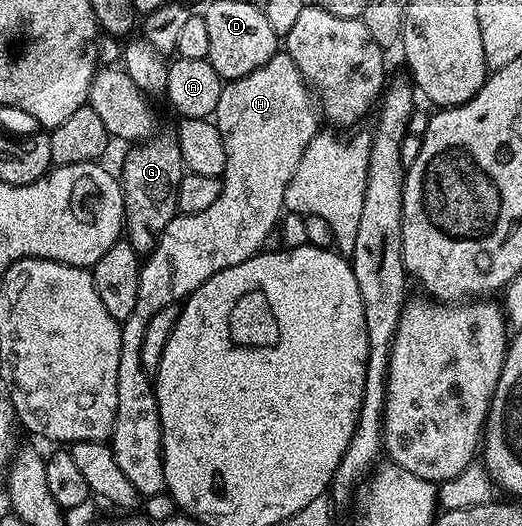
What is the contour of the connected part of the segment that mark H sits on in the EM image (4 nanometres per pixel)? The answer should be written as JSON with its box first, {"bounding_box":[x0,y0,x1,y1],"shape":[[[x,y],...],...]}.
{"bounding_box":[111,52,319,498],"shape":[[[284,52],[273,54],[271,60],[263,64],[263,68],[255,68],[255,72],[247,76],[226,81],[221,87],[215,123],[226,149],[226,170],[220,176],[219,197],[203,212],[178,213],[177,217],[171,220],[171,224],[163,228],[163,232],[157,237],[155,248],[141,263],[139,296],[135,296],[135,312],[131,312],[131,316],[127,316],[127,320],[121,323],[117,411],[111,445],[119,468],[126,473],[127,480],[131,481],[138,495],[148,498],[165,490],[157,392],[154,379],[150,371],[143,368],[141,359],[143,332],[147,332],[147,324],[151,316],[159,312],[159,308],[184,303],[193,290],[199,288],[199,284],[211,280],[215,272],[223,272],[223,268],[243,264],[243,260],[258,253],[266,245],[264,242],[269,233],[272,230],[274,233],[278,229],[283,217],[287,184],[291,184],[291,176],[295,176],[295,168],[299,168],[299,160],[303,160],[307,144],[311,144],[313,137],[319,133],[317,118],[319,122],[319,110],[315,105],[311,88],[299,72],[293,57]]]}

